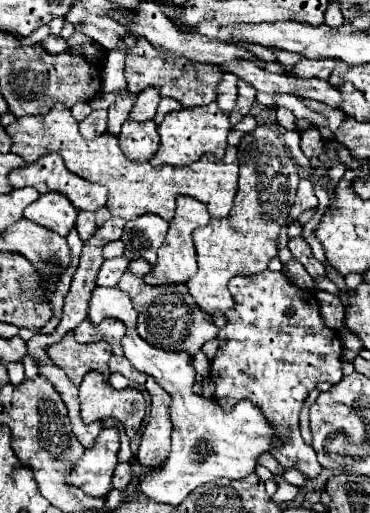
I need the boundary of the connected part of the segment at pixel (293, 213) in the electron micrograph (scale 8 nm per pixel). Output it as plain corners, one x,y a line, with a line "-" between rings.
300,179
300,185
298,185
298,191
296,191
296,199
294,199
294,205
290,209
290,217
298,217
300,213
308,211
308,209
314,209
318,207
318,199
314,195
314,187
308,179

